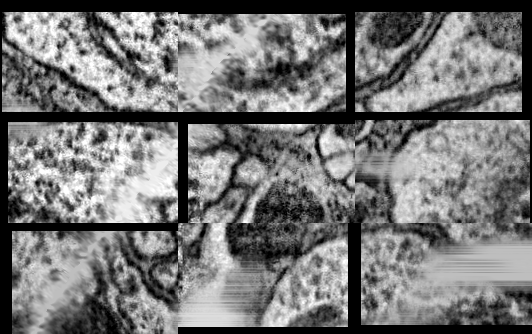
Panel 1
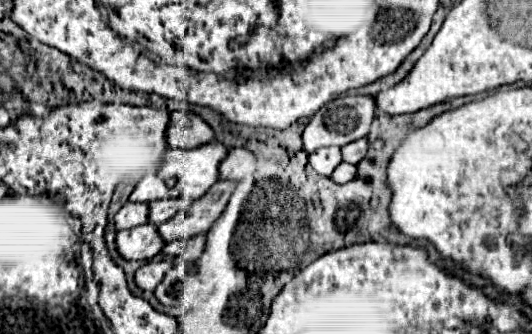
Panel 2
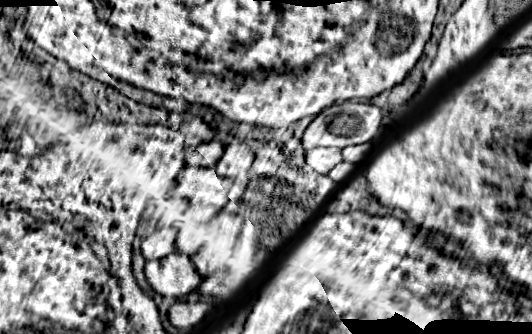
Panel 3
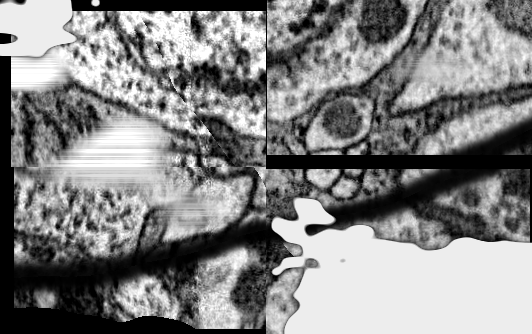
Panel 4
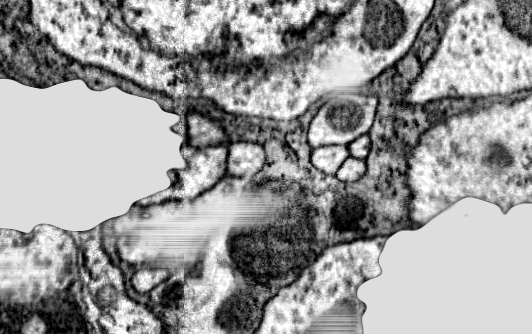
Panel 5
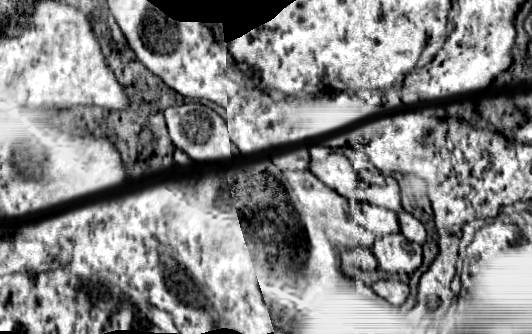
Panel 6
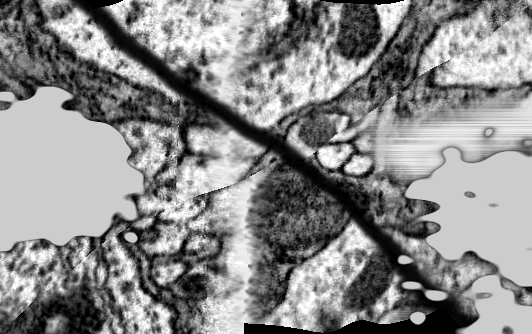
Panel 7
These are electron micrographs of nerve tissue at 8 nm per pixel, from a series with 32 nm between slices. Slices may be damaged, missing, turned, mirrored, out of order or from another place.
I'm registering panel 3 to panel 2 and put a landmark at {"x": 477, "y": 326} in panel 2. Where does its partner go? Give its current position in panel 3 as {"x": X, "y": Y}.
{"x": 449, "y": 299}

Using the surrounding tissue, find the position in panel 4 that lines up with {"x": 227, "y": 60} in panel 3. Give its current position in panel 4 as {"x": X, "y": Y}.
{"x": 234, "y": 73}

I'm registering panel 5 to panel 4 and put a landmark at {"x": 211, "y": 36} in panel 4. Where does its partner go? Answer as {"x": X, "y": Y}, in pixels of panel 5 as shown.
{"x": 204, "y": 21}

